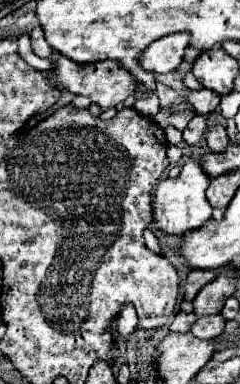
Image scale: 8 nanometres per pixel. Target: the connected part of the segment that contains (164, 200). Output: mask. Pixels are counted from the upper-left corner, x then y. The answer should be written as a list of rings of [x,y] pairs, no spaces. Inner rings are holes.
[[[189,158],[183,164],[181,174],[177,178],[167,178],[159,182],[155,190],[155,202],[153,202],[153,216],[157,220],[157,226],[163,232],[173,236],[181,236],[187,230],[195,230],[203,226],[211,218],[211,204],[207,202],[207,196],[205,196],[209,182],[211,178],[205,174],[199,158]]]

